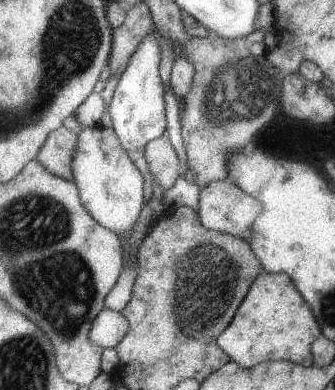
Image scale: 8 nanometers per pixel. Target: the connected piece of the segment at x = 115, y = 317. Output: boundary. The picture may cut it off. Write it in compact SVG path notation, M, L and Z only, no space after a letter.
M103 310L94 320L90 331L90 339L93 344L101 348L115 348L130 330L130 324L126 316L120 312Z

